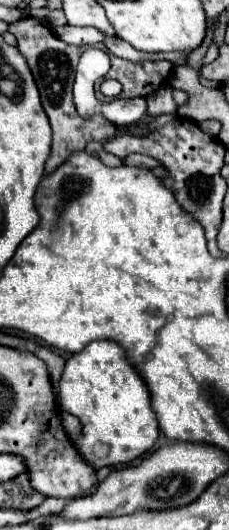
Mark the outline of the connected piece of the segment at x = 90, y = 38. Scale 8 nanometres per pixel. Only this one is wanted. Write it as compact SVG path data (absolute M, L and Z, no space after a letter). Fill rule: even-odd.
M71 25L57 27L55 35L65 43L73 45L95 45L105 39L117 39L113 35L103 35L103 31L95 31L95 27L71 27Z

